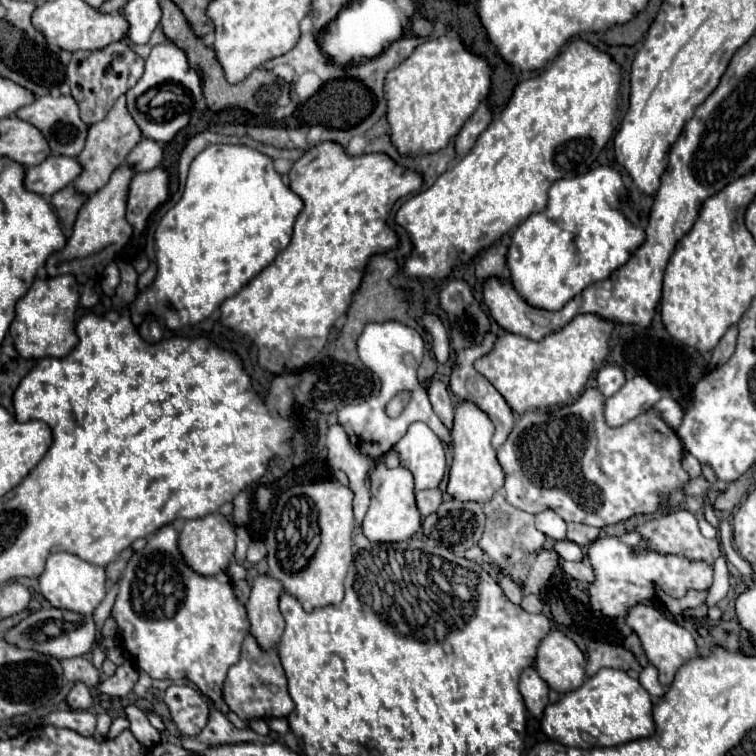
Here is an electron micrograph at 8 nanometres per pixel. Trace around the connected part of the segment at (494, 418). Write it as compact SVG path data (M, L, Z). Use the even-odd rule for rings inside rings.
M487 332L485 336L483 336L483 342L481 344L477 344L477 346L473 346L473 348L465 348L465 350L461 350L459 352L459 356L457 356L457 362L459 362L459 366L453 370L453 374L451 374L451 378L449 378L449 388L451 388L451 392L459 398L459 400L467 400L467 402L473 402L479 410L483 410L489 418L491 418L491 422L495 424L495 436L493 436L493 448L499 448L505 440L507 440L507 436L509 436L509 432L513 430L513 422L515 422L515 416L513 416L513 412L511 412L511 408L507 406L507 402L505 402L505 398L493 388L493 384L485 378L485 376L481 376L475 368L473 368L473 362L477 360L477 358L481 358L481 356L485 356L487 352L491 352L491 348L493 348L493 344L495 344L495 340L497 340L497 336L495 334L491 334L491 332Z

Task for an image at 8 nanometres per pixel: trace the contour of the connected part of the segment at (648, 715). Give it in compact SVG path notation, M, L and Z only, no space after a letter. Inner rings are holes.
M601 668L593 678L587 678L581 688L561 696L557 704L545 708L541 720L543 732L565 746L591 748L591 746L617 746L637 738L653 736L653 700L639 680L627 676L623 670Z

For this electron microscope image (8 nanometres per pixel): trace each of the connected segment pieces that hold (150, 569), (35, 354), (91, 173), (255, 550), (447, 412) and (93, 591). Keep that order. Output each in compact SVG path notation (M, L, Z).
M163 526L149 538L147 546L141 552L133 554L121 576L111 616L119 624L119 638L123 648L131 654L131 660L137 668L145 670L151 678L157 680L191 680L207 698L219 704L227 670L237 664L243 638L249 632L247 612L245 606L235 598L231 580L225 572L205 578L195 574L183 562L177 548L177 532L173 526Z
M55 276L47 280L35 280L29 292L15 306L15 320L9 326L9 334L15 340L15 348L21 358L65 358L77 346L75 334L75 310L79 304L77 280L73 276Z
M121 96L101 122L89 126L85 148L77 156L77 162L81 164L83 172L73 180L75 192L77 194L87 194L87 196L97 192L109 180L113 168L119 168L123 164L125 156L139 144L141 138L143 138L141 130L137 128L137 124L133 124L133 118L129 116L129 112L125 108L125 96Z
M253 542L253 544L249 546L249 550L247 550L247 560L249 560L251 564L257 564L257 562L263 560L265 556L267 556L267 550L265 550L263 542Z
M431 380L427 384L427 394L429 394L429 400L431 400L437 416L447 426L447 430L451 430L453 428L453 404L451 404L451 396L449 396L447 386L439 380Z
M57 552L47 558L45 572L39 578L39 590L45 600L55 608L73 610L79 614L93 614L93 610L105 598L105 568L93 566L73 554Z

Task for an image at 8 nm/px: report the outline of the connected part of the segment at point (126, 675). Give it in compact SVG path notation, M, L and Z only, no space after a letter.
M125 662L117 668L117 672L109 678L103 678L97 686L97 694L109 694L117 698L125 698L137 682L137 668L131 662Z

